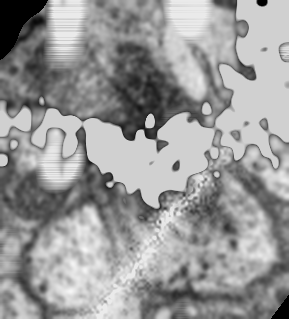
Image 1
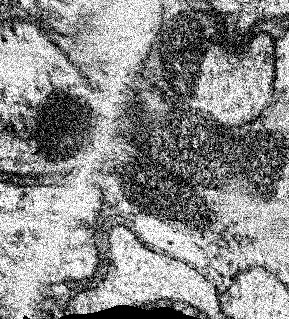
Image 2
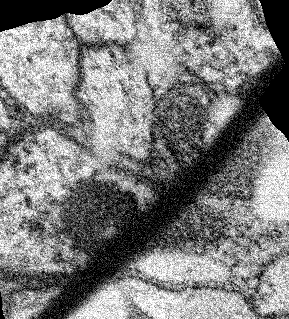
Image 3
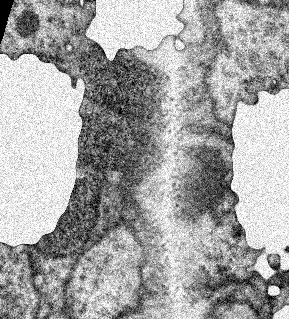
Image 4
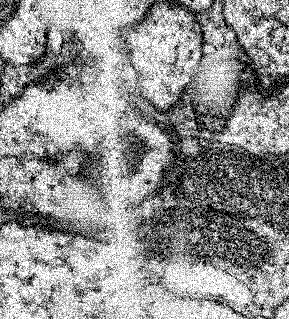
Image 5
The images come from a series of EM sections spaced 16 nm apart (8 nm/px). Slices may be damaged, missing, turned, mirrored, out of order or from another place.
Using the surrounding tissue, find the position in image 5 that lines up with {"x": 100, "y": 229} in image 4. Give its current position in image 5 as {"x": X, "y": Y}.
{"x": 186, "y": 97}

